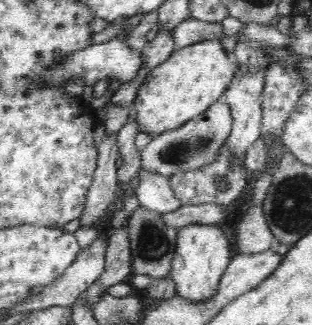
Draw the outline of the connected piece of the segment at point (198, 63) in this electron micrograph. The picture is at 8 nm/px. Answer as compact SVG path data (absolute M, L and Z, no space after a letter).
M218 39L175 49L164 63L147 72L136 91L131 109L136 113L138 132L146 132L154 138L204 113L213 103L223 100L234 69L235 60Z

